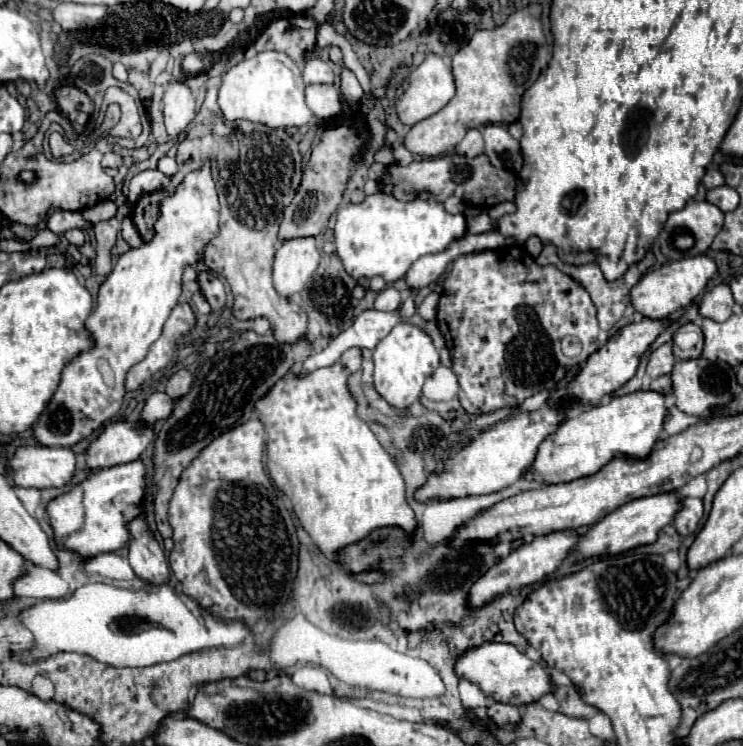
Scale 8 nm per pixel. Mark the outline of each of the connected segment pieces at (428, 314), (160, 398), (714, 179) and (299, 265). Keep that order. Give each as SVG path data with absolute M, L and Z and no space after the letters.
M431 291L431 293L423 299L423 303L419 305L417 313L419 313L425 321L433 321L435 315L437 315L437 301L439 301L439 293Z
M153 393L143 407L141 419L147 423L155 423L159 419L167 419L171 411L173 411L173 399L167 393Z
M709 167L707 173L705 173L705 177L703 177L703 185L705 185L707 189L713 189L713 187L719 187L719 185L723 185L723 183L725 183L725 179L723 179L721 171Z
M313 237L281 243L273 263L273 281L277 293L285 299L293 299L293 295L301 293L319 267L319 259L321 255Z

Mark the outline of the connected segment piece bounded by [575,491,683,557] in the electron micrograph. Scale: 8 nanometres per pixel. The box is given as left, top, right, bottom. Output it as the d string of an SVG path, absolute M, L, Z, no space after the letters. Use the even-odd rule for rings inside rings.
M675 491L633 499L631 503L625 503L623 507L605 515L591 531L587 531L583 535L583 543L579 543L579 547L575 547L575 551L581 557L595 557L595 555L603 555L603 553L617 555L617 553L629 551L633 547L639 547L639 545L655 543L661 529L673 523L675 515L681 511L681 507L683 507L683 499Z

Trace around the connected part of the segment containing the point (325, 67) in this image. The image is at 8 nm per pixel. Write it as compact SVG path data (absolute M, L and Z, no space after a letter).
M309 57L307 63L305 63L305 69L303 69L303 81L307 85L313 85L313 83L333 83L335 75L333 75L333 69L329 67L329 63L317 59L317 57Z

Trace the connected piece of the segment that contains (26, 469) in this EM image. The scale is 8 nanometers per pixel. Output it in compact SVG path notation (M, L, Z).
M19 447L9 461L11 477L19 487L65 487L77 465L77 455L65 447Z

